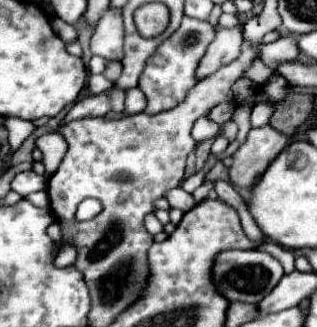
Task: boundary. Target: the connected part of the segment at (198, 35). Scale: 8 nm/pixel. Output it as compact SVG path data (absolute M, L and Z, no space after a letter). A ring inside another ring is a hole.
M185 16L179 30L171 34L171 38L167 38L157 52L147 60L145 70L139 78L139 88L143 90L143 94L147 98L147 106L144 110L147 114L154 115L165 110L171 110L173 106L181 104L185 100L185 94L199 82L197 80L197 66L199 60L203 58L207 46L213 42L215 38L215 28L205 22L205 20L195 20Z

